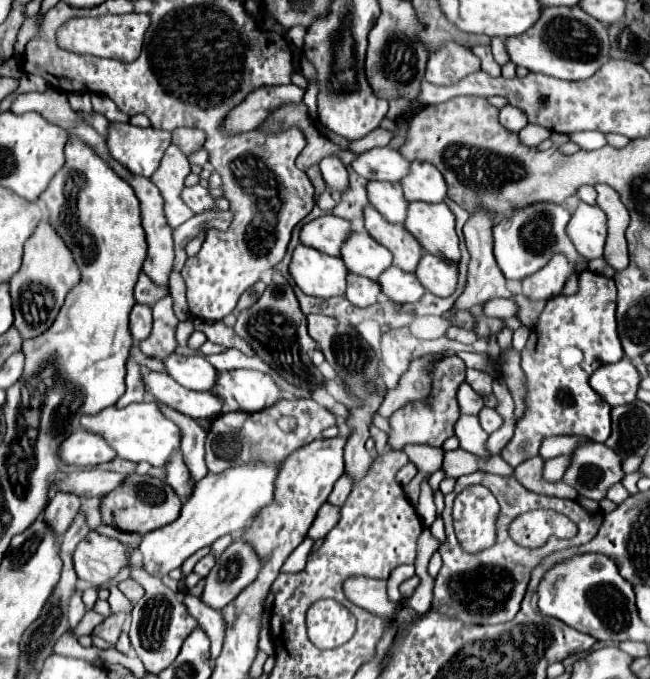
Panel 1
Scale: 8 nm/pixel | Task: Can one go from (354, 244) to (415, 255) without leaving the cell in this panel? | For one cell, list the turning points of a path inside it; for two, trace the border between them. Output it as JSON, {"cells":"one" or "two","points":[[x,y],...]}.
{"cells":"two","points":[[363,218],[367,233],[392,253],[393,265]]}

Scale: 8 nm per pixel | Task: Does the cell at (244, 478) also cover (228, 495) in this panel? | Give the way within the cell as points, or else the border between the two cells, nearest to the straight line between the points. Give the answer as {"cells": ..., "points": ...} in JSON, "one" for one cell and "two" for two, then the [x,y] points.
{"cells":"one","points":[[235,488]]}

